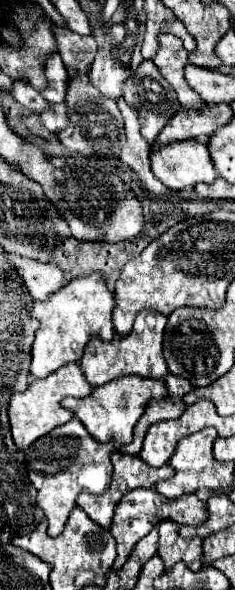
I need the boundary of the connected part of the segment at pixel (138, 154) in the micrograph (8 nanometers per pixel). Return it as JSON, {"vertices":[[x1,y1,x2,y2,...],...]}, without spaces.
{"vertices":[[119,100,117,104,119,104,119,110,121,110,121,114,123,114,125,132,127,132,127,144,123,146,121,156,119,156,121,162,137,174,141,186,143,186,145,190,149,190,151,194,155,194,155,196,165,196,165,198,179,198,177,192,165,190,165,186,153,176,153,172,151,172,151,168,149,168,149,150,151,150,151,146,145,142,145,138,143,138,141,132,139,132,141,126,139,126,137,114,127,106,125,100]]}

